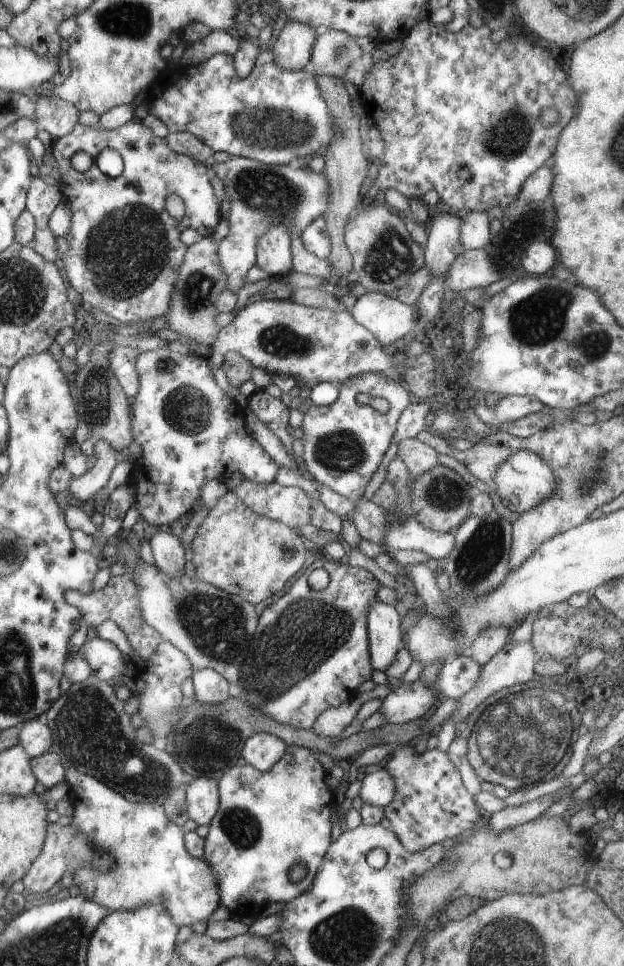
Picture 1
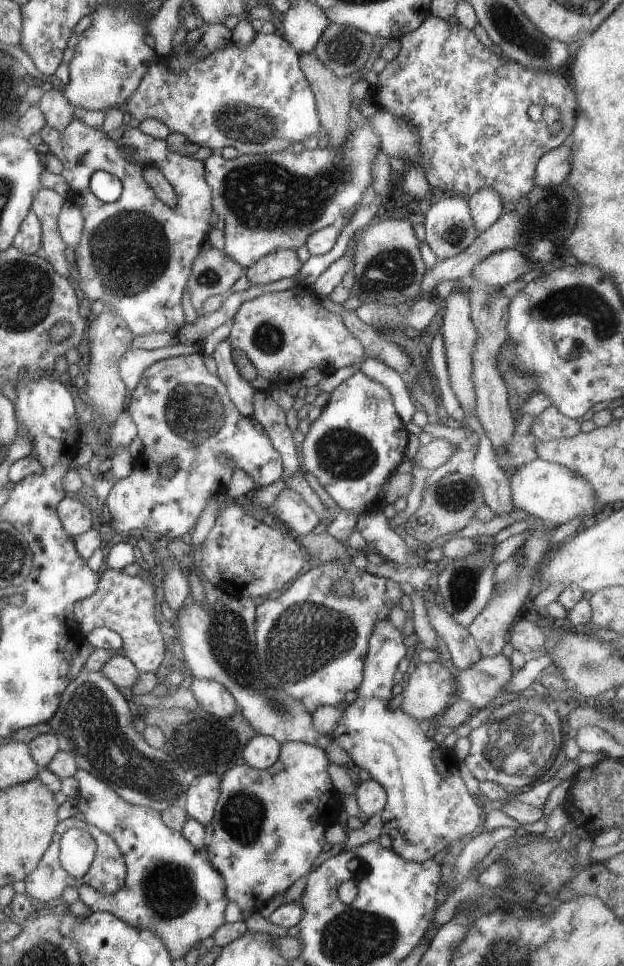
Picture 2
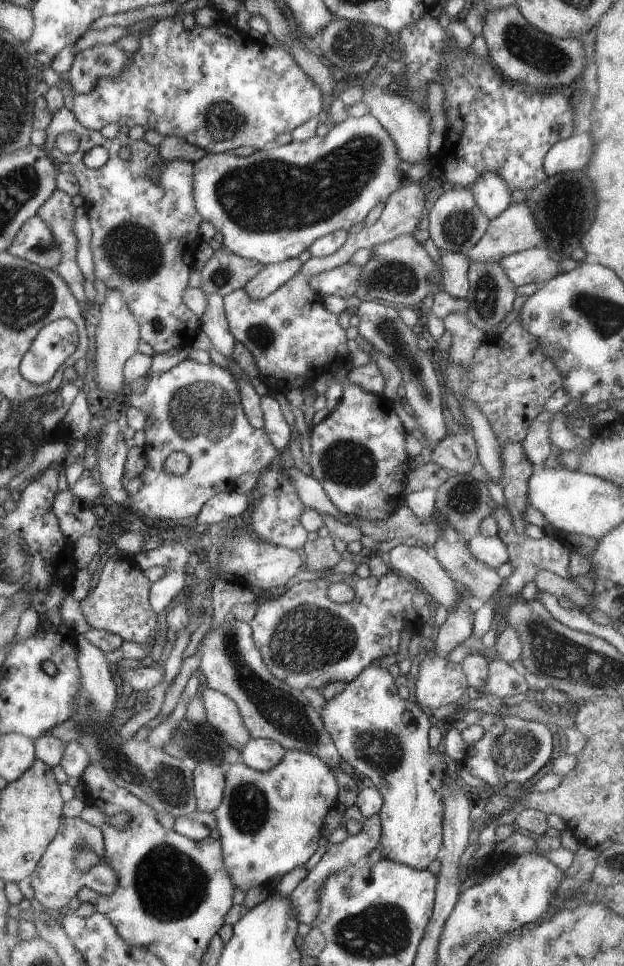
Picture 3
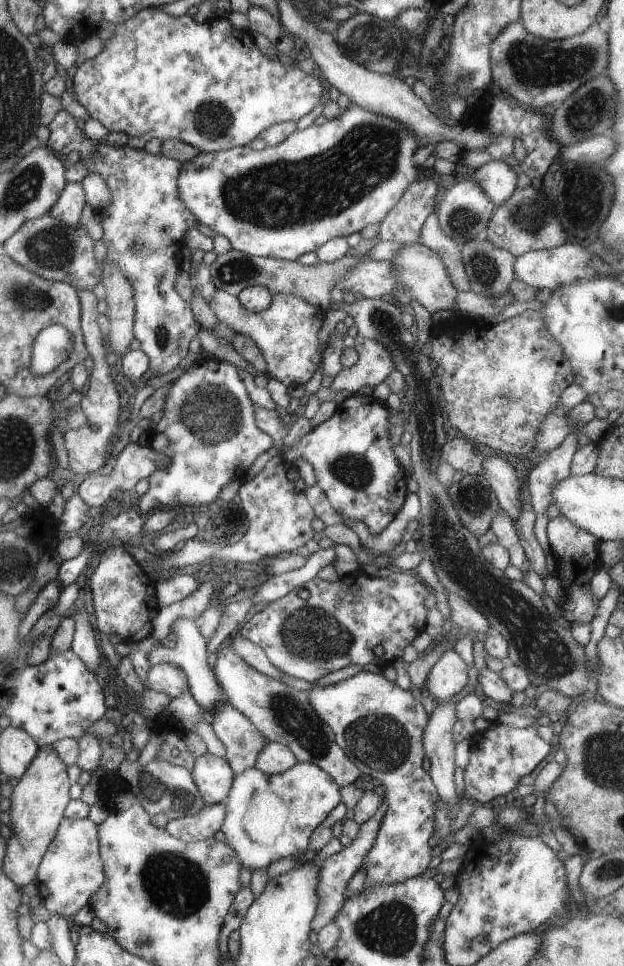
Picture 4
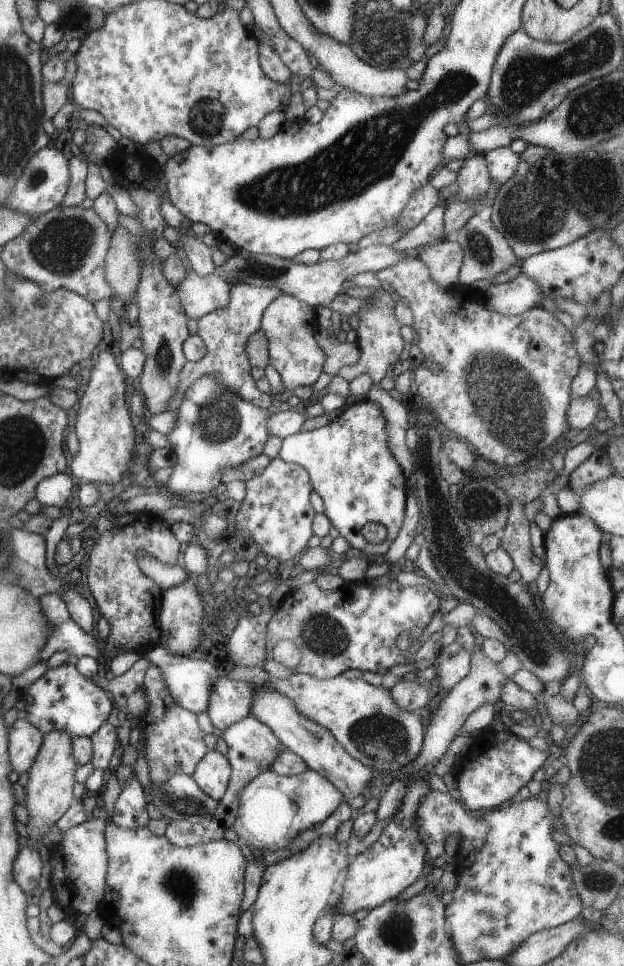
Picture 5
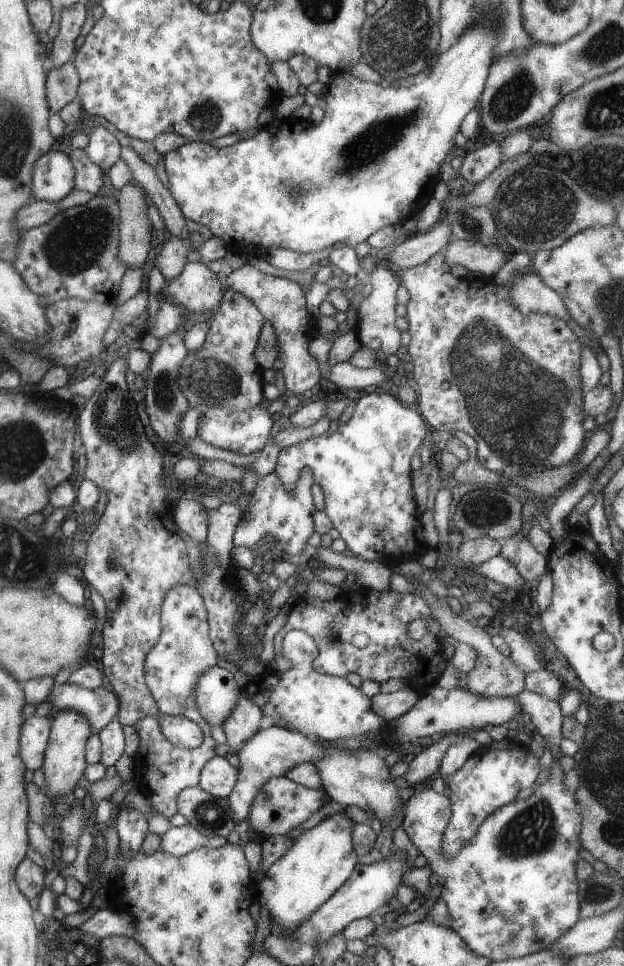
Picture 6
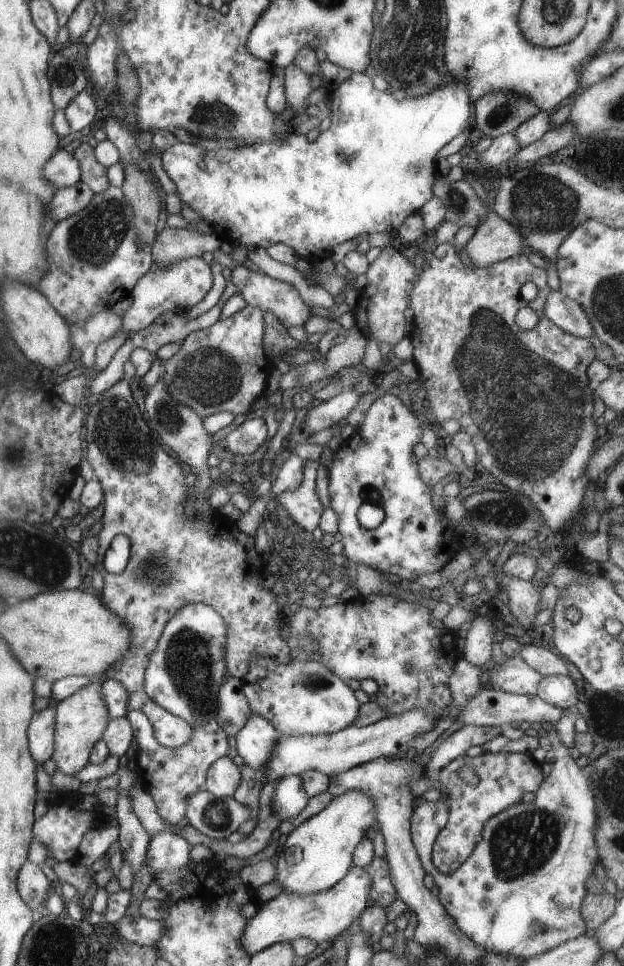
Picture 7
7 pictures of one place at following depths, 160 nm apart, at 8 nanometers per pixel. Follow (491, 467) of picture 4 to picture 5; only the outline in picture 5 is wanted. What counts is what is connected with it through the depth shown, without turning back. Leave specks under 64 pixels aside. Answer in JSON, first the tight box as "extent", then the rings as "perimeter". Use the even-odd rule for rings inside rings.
{"extent":[499,499,541,585],"perimeter":[[[509,499],[509,510],[499,547],[507,552],[513,567],[519,572],[520,581],[529,585],[535,582],[541,570],[541,562],[532,552],[530,544],[531,524],[527,521],[523,504]]]}

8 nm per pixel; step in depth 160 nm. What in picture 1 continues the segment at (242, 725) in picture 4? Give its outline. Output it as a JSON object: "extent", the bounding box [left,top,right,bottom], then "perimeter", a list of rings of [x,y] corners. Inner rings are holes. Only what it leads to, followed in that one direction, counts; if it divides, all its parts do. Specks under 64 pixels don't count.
{"extent":[191,668,231,704],"perimeter":[[[203,668],[191,674],[193,681],[194,701],[208,704],[219,704],[229,697],[231,685],[215,670]]]}

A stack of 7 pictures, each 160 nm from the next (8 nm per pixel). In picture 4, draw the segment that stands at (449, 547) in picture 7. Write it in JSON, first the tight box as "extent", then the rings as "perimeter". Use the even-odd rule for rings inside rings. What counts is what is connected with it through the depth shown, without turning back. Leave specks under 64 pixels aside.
{"extent":[280,394,408,536],"perimeter":[[[350,394],[336,405],[330,418],[309,429],[292,446],[283,445],[280,453],[285,462],[295,464],[297,458],[302,458],[311,464],[315,484],[325,494],[333,510],[340,514],[342,522],[345,525],[362,522],[371,536],[380,533],[393,520],[408,493],[405,490],[408,475],[397,462],[389,442],[387,409],[381,400],[372,395]]]}

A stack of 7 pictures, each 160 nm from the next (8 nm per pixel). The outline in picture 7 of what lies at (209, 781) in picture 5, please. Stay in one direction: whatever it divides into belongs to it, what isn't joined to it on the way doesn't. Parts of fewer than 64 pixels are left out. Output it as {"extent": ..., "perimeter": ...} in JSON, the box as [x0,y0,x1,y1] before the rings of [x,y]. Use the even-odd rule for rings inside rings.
{"extent":[206,755,239,799],"perimeter":[[[225,755],[212,762],[206,770],[206,791],[220,799],[231,797],[239,786],[239,766],[238,761],[230,760]]]}

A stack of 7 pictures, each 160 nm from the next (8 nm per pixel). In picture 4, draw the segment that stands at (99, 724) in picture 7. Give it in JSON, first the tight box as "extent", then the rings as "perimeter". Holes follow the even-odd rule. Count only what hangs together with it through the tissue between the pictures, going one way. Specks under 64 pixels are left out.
{"extent":[5,745,71,886],"perimeter":[[[51,745],[39,747],[27,772],[19,777],[19,782],[13,787],[9,798],[11,806],[7,811],[11,822],[11,836],[6,850],[9,858],[5,858],[5,874],[9,874],[9,878],[13,878],[17,886],[34,883],[36,870],[55,836],[64,808],[70,800],[68,790],[71,782],[66,774],[66,766]]]}

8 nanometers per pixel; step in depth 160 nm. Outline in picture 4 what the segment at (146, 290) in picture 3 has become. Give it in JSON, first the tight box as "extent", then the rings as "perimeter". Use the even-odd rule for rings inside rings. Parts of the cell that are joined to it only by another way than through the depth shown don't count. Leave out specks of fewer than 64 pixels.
{"extent":[44,109,201,376],"perimeter":[[[64,109],[58,110],[49,122],[47,128],[49,134],[44,142],[45,146],[56,154],[79,152],[80,159],[88,172],[97,172],[105,180],[107,188],[113,199],[111,205],[101,208],[103,220],[102,238],[107,244],[106,257],[110,263],[117,265],[125,278],[132,286],[134,298],[133,334],[139,342],[139,348],[148,358],[148,369],[155,376],[161,376],[173,370],[179,361],[187,354],[187,346],[191,338],[196,336],[201,329],[195,322],[189,302],[181,298],[174,289],[175,275],[180,268],[180,250],[185,246],[184,232],[198,225],[198,220],[185,208],[185,205],[177,196],[177,177],[180,163],[163,155],[152,155],[143,149],[131,149],[127,145],[110,146],[103,143],[92,143],[83,131],[75,125],[76,118],[72,117]]]}

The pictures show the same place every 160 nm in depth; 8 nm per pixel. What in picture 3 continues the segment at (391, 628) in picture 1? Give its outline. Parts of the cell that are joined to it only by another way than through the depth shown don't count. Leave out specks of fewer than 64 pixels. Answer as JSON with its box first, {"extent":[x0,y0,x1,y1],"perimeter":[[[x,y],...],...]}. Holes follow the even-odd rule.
{"extent":[320,666,455,870],"perimeter":[[[368,666],[365,667],[361,672],[357,673],[355,678],[352,678],[343,691],[328,701],[320,708],[322,717],[322,723],[325,730],[331,734],[333,744],[336,746],[339,756],[345,761],[349,766],[352,766],[355,770],[357,778],[367,777],[373,786],[379,791],[382,796],[382,805],[378,810],[377,814],[380,816],[380,839],[378,844],[381,845],[381,854],[383,859],[390,860],[391,862],[402,864],[408,866],[409,868],[415,870],[426,869],[433,860],[439,858],[439,853],[441,852],[442,846],[442,818],[443,818],[443,803],[442,803],[442,793],[440,788],[443,785],[450,787],[455,785],[449,775],[447,775],[444,762],[441,760],[440,753],[436,750],[433,751],[429,748],[427,743],[427,731],[431,727],[427,716],[421,710],[419,704],[415,703],[411,698],[402,699],[397,695],[397,687],[395,686],[394,678],[390,675],[390,672],[386,668],[380,668],[379,666]]]}

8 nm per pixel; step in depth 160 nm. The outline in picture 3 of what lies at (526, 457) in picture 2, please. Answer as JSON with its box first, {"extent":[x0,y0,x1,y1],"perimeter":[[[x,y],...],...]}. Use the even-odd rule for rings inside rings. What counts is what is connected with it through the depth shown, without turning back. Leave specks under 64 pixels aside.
{"extent":[520,411,553,467],"perimeter":[[[541,411],[530,423],[525,438],[520,442],[525,456],[531,464],[541,467],[542,462],[553,452],[549,442],[549,425],[552,413]]]}

